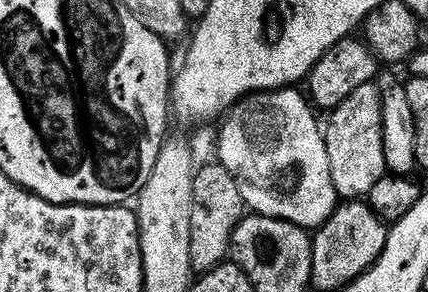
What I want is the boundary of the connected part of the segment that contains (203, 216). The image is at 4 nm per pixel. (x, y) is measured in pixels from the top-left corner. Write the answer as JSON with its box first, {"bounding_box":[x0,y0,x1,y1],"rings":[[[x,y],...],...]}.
{"bounding_box":[190,160,246,271],"rings":[[[217,160],[204,162],[192,171],[190,188],[190,264],[193,271],[214,268],[228,258],[228,245],[234,228],[245,216],[246,207],[237,181]]]}

